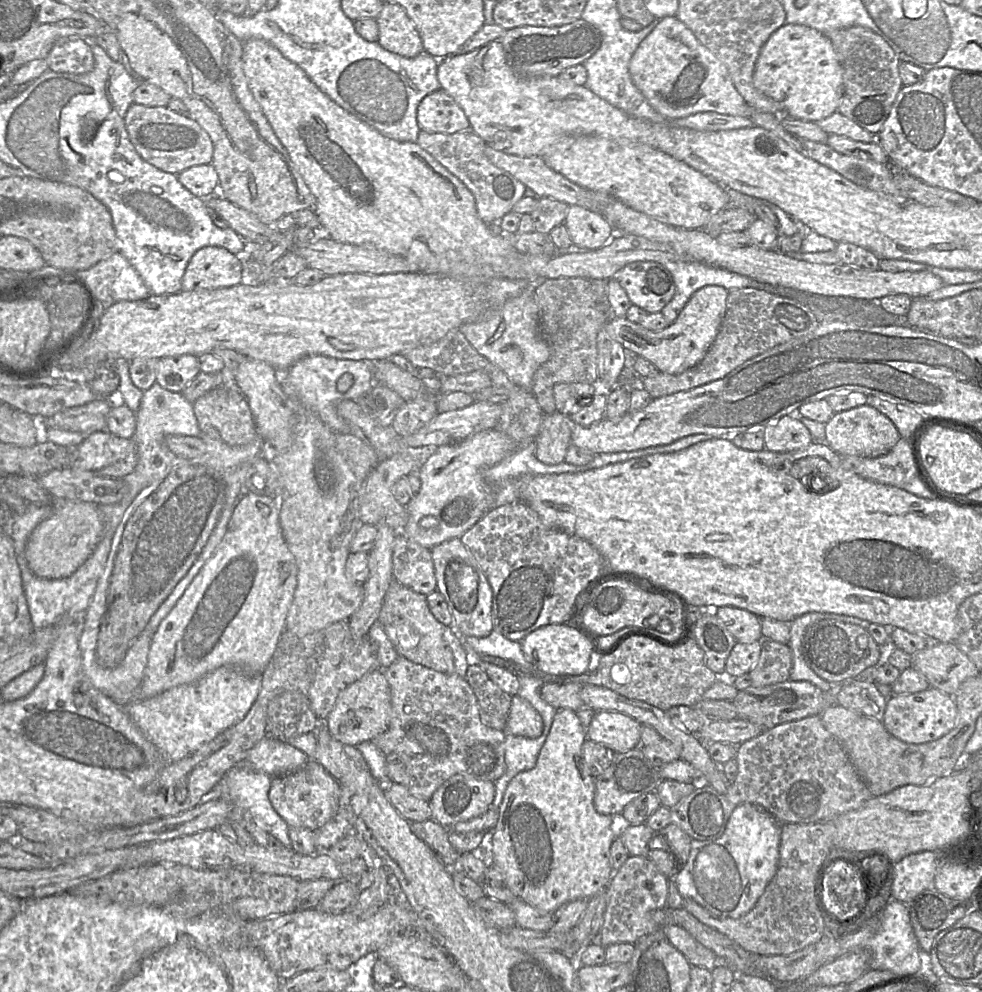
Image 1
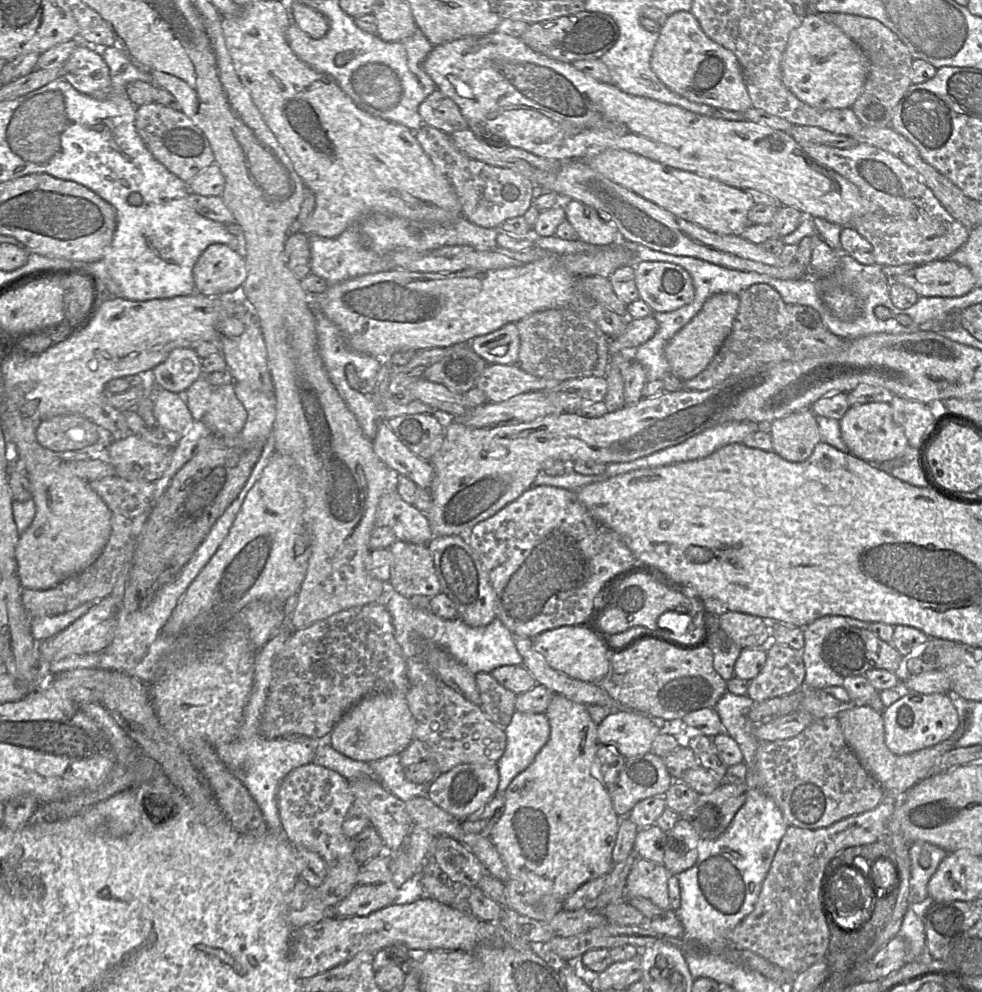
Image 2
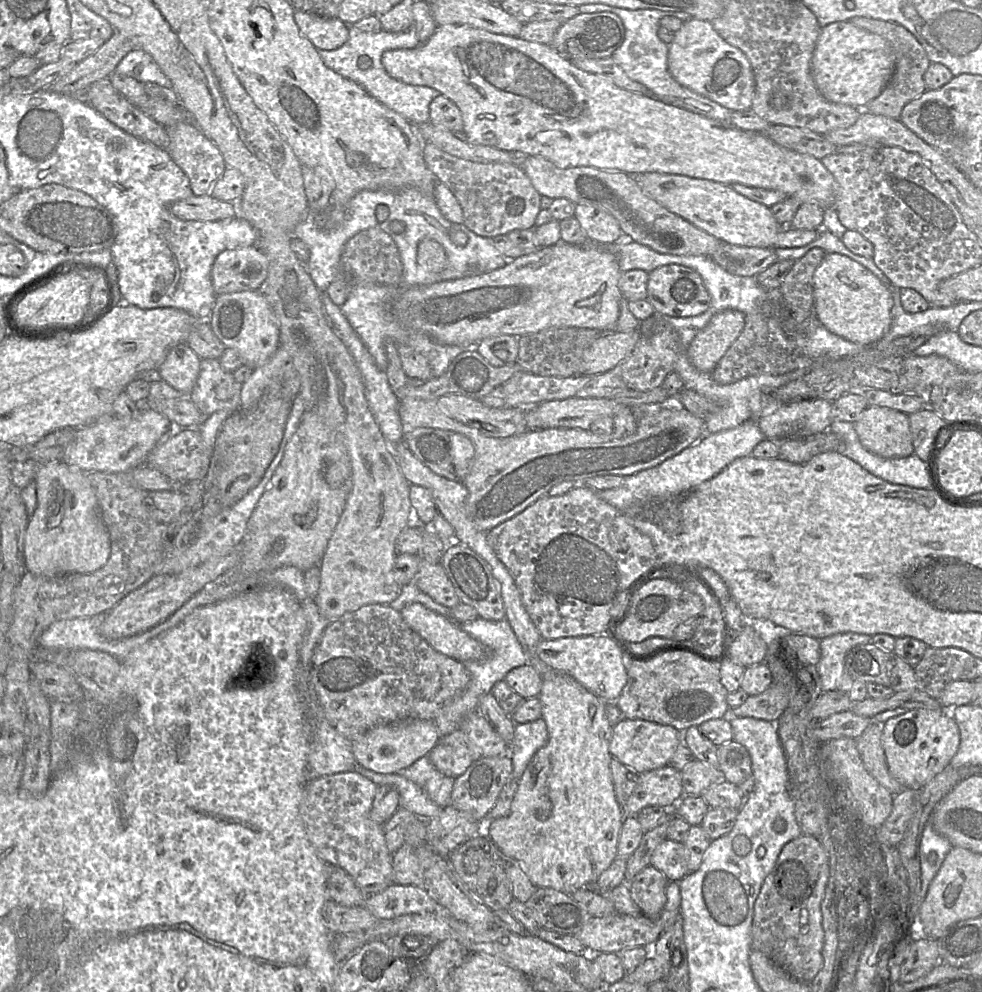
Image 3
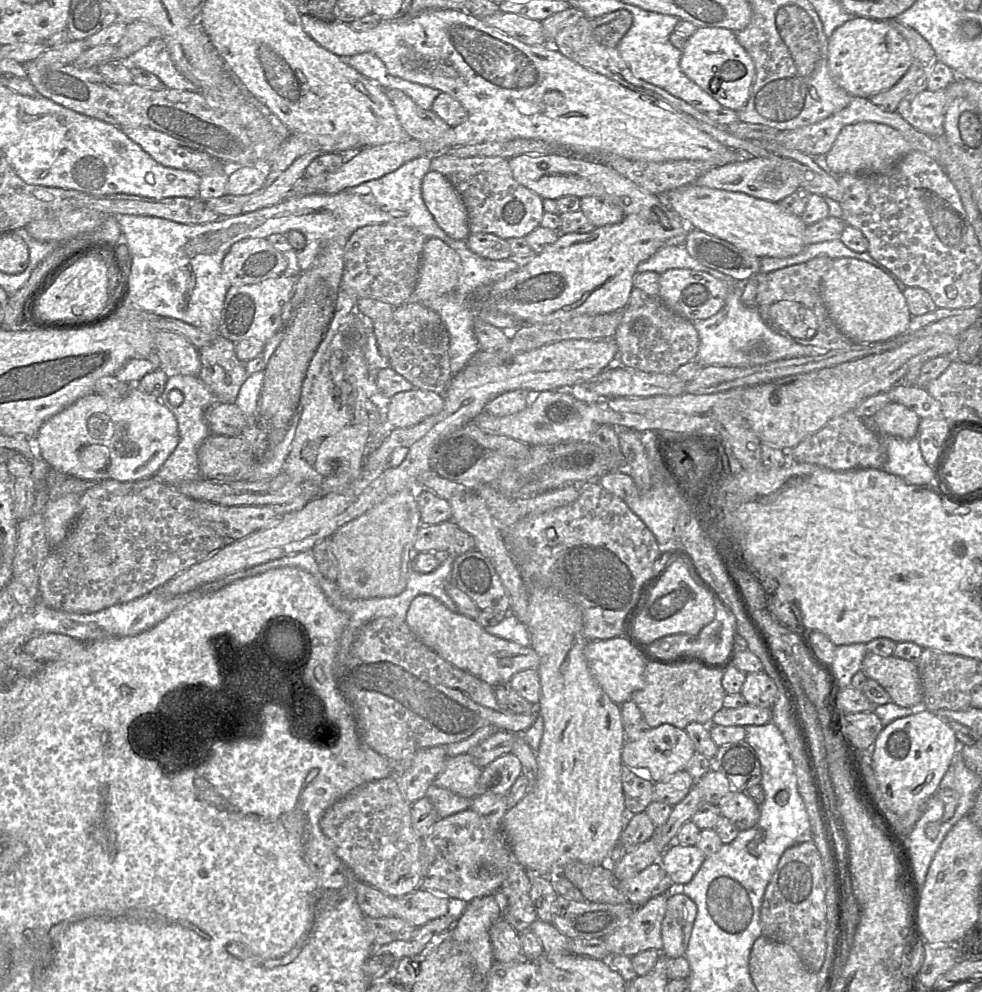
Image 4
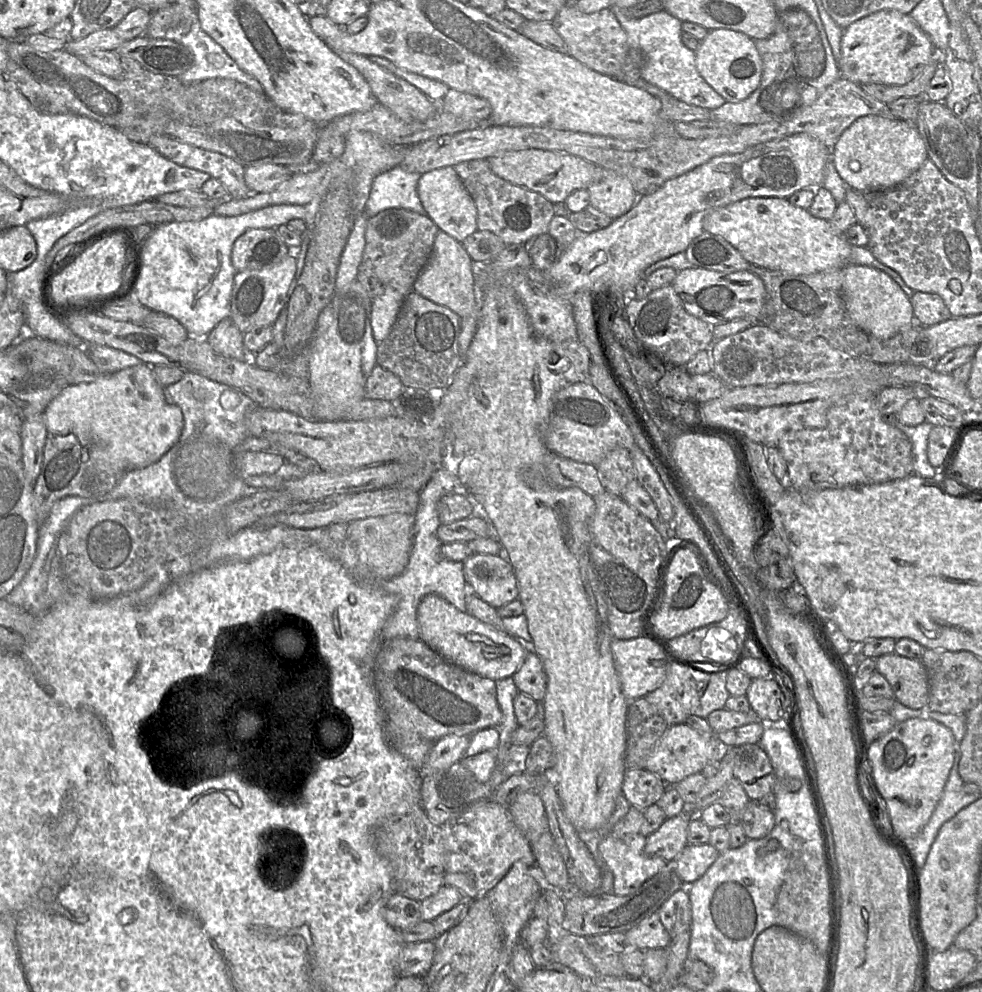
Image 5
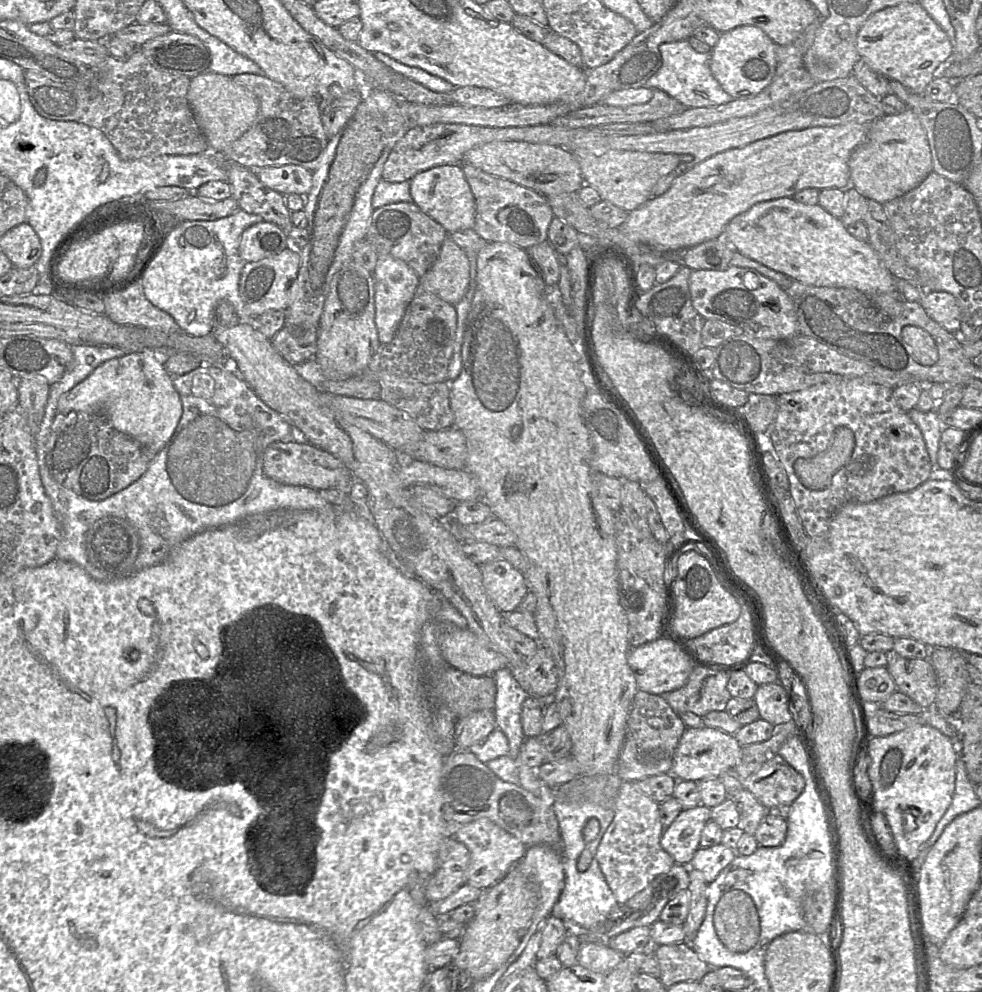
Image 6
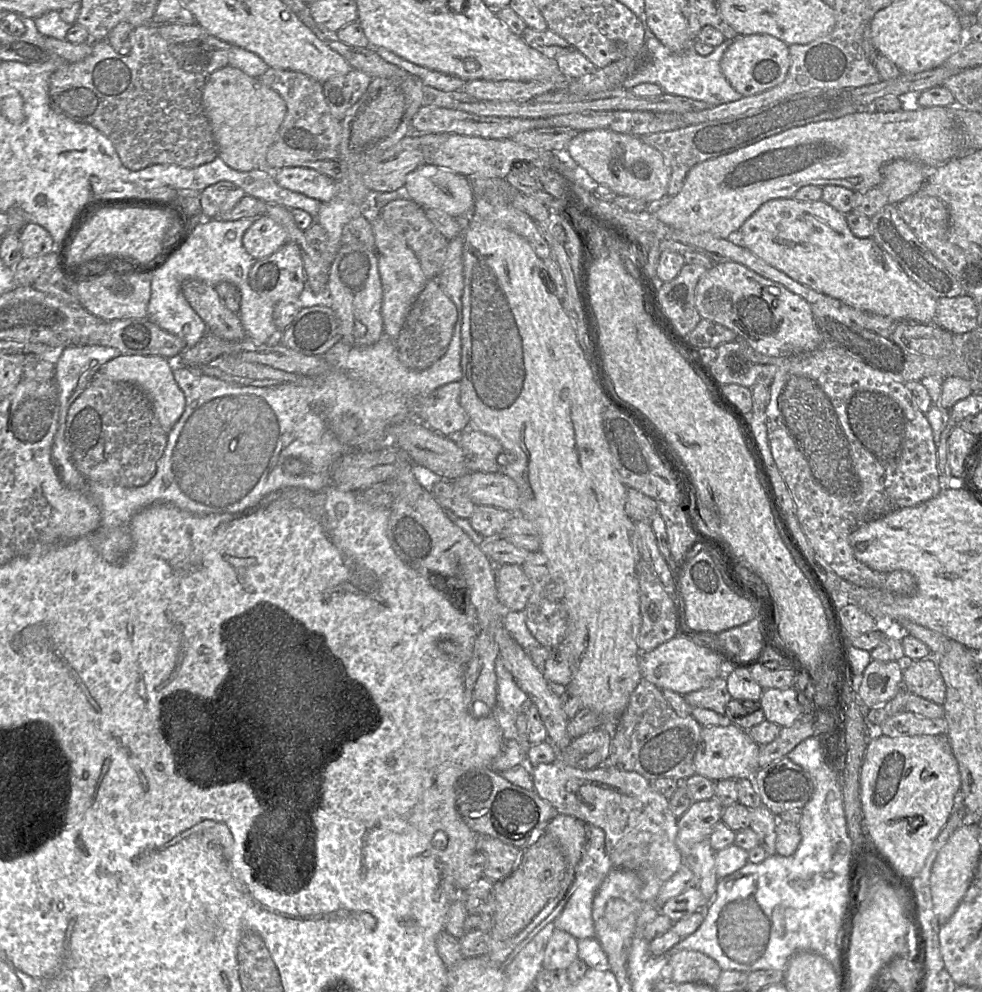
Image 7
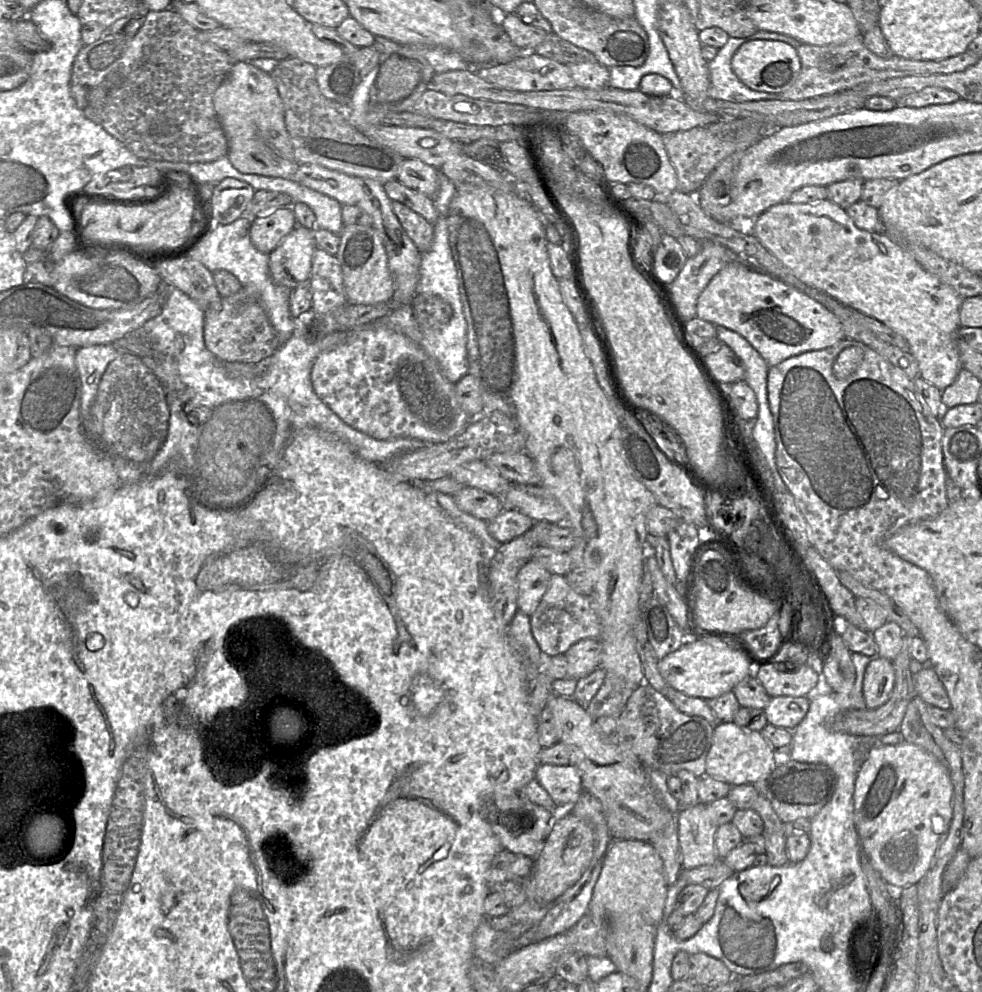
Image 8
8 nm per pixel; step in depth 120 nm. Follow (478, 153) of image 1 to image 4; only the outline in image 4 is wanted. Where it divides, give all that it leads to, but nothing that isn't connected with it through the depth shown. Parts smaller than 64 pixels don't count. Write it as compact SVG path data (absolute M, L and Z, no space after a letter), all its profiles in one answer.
M439 153L432 156L430 168L443 174L460 195L468 212L468 226L471 233L490 233L509 240L525 237L540 226L544 214L543 199L514 179L508 159L480 156L461 158L448 153Z

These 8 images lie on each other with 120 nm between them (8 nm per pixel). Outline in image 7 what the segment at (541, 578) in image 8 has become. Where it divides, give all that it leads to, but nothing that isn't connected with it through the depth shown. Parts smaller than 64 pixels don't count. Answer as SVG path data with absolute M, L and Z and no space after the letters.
M500 565L495 569L497 598L508 612L526 608L532 585L521 565Z

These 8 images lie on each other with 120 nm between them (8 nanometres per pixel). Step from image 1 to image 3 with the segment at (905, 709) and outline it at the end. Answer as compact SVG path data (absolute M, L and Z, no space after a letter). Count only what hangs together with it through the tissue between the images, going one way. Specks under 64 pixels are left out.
M912 709L882 725L881 742L890 774L907 789L921 790L950 763L960 743L959 728L946 709Z

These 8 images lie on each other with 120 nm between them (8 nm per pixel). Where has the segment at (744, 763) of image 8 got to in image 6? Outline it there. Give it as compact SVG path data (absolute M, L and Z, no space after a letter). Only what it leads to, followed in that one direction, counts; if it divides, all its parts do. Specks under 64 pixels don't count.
M706 726L686 728L673 756L670 773L677 780L701 781L718 778L725 771L733 771L741 756L742 746L733 734Z

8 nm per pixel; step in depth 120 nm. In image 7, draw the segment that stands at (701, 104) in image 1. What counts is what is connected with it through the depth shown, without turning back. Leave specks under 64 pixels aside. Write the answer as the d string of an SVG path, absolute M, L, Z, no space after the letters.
M768 34L737 35L720 60L722 74L743 97L779 85L785 79L789 66L789 45Z

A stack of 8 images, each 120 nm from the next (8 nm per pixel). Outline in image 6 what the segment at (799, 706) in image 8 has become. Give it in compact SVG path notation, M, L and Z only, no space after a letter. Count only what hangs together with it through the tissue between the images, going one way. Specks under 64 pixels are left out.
M779 682L759 685L753 697L760 718L773 726L790 722L789 698Z

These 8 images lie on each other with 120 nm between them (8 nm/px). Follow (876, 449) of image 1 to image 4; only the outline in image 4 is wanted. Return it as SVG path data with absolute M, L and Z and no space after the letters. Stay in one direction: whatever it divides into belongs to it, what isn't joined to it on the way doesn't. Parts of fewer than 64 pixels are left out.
M890 402L873 417L878 434L911 439L918 434L920 417L906 406Z

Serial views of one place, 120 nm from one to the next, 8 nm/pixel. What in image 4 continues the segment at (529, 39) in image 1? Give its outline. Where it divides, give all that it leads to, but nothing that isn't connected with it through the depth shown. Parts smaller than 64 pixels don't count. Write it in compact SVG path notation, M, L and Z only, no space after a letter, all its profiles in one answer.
M617 10L590 19L590 31L596 42L606 47L617 47L633 22L627 10Z

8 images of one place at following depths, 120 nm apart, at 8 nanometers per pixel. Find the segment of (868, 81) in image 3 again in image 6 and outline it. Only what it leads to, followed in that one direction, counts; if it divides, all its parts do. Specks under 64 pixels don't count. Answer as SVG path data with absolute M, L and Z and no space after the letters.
M901 3L871 14L858 31L857 50L860 59L876 72L900 82L915 94L924 94L928 84L951 60L953 45L920 3Z

